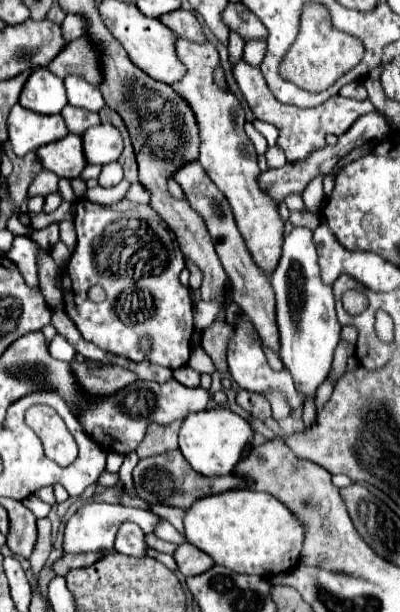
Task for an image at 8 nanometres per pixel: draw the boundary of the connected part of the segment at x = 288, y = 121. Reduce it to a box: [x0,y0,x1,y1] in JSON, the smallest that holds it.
[233,59,375,161]

